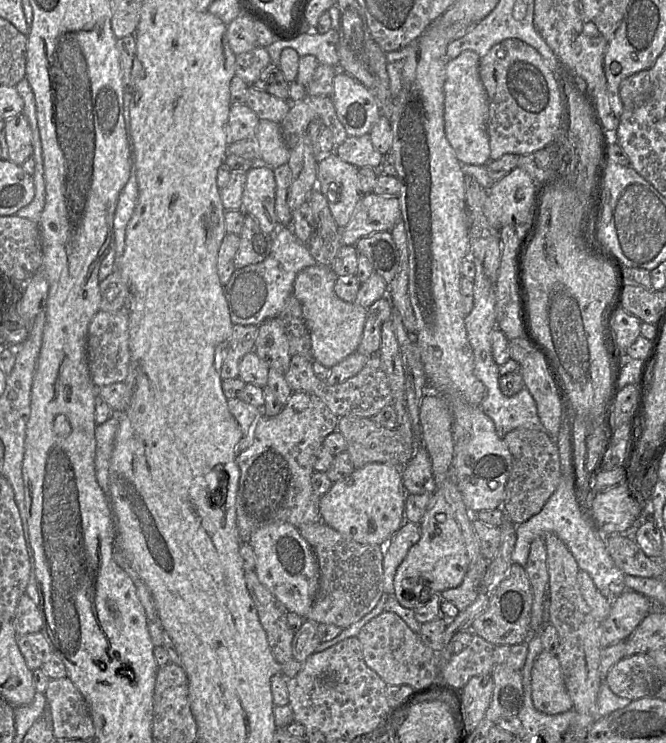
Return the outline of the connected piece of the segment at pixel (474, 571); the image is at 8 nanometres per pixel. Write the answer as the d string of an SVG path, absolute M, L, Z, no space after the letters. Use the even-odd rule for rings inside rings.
M479 556L476 563L471 563L465 573L465 576L459 586L440 592L440 603L441 600L446 600L454 605L457 609L457 614L451 616L442 612L439 608L439 619L446 626L453 622L456 616L471 605L478 595L480 583L487 570L488 561L483 557Z

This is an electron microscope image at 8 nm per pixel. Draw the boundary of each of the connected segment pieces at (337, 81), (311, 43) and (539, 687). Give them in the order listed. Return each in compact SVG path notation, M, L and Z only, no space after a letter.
M343 70L338 71L334 78L331 99L348 136L369 134L381 116L374 95Z
M332 28L325 34L311 34L302 31L289 40L276 40L266 49L270 56L270 62L276 66L279 65L280 55L284 48L293 48L299 56L313 55L319 64L338 66L339 38L339 30Z
M545 650L534 661L531 691L534 707L544 714L560 714L573 708L559 661Z

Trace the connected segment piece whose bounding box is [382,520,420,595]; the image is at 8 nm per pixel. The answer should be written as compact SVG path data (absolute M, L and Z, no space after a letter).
M403 521L403 525L394 533L383 548L383 592L393 595L393 579L411 546L418 542L420 529L417 524Z

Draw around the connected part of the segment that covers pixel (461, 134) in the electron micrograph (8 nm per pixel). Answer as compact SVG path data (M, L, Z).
M471 50L449 59L444 84L444 127L447 140L461 164L486 165L490 160L487 134L488 96L479 75L480 57Z

